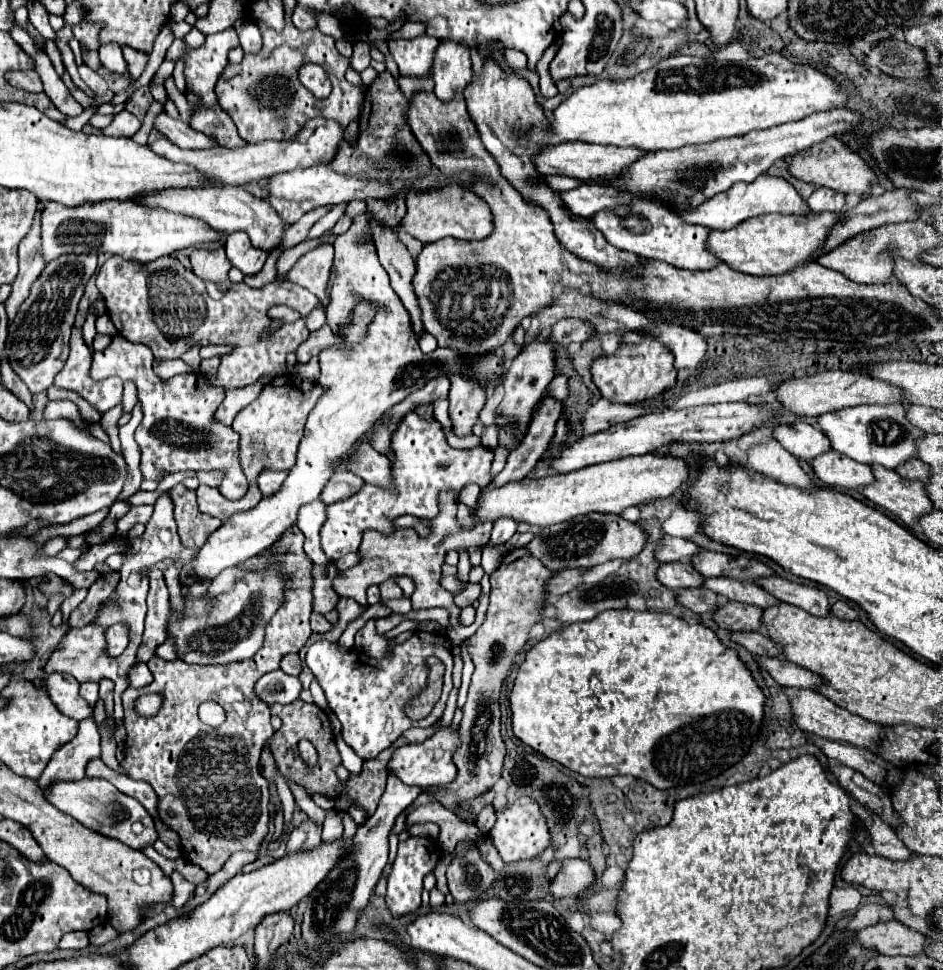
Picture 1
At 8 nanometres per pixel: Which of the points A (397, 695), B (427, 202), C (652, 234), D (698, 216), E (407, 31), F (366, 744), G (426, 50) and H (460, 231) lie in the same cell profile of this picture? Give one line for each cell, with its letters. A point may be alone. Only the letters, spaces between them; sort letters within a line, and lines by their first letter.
A F
B H
C
D
E
G

